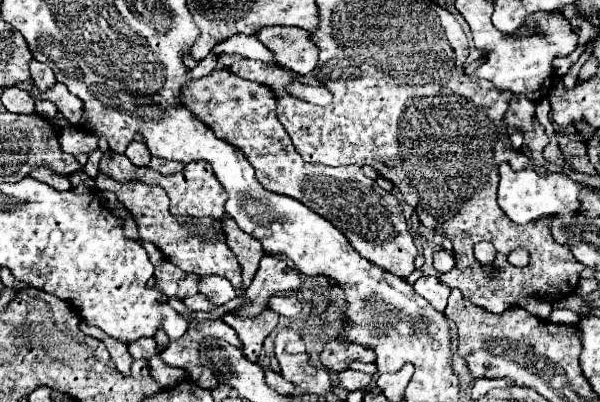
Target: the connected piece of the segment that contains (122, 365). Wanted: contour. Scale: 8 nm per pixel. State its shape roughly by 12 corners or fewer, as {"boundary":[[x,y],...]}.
{"boundary":[[81,323],[85,335],[101,339],[121,375],[131,373],[133,357],[125,343],[99,327]]}

